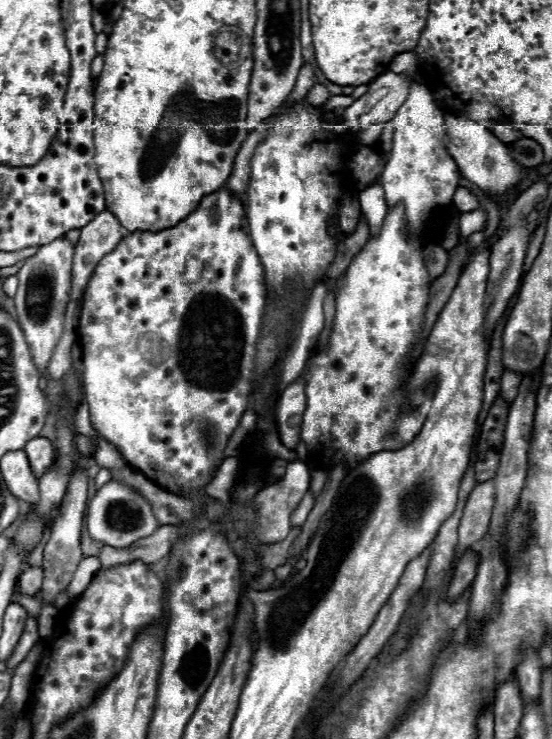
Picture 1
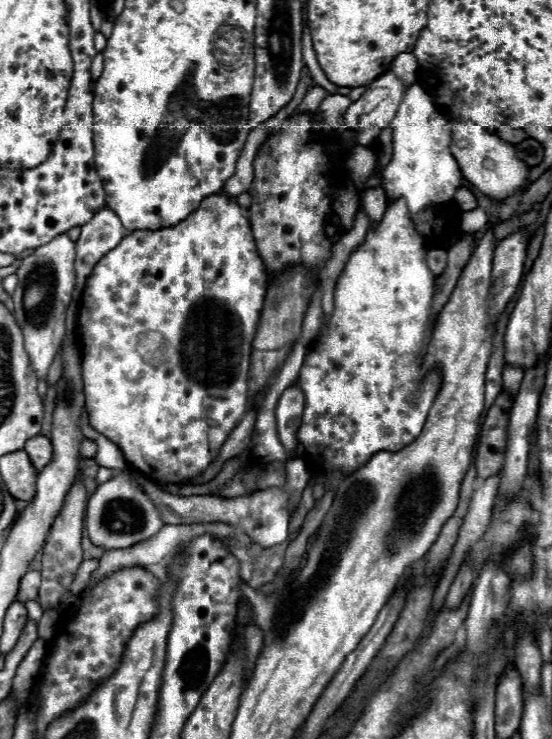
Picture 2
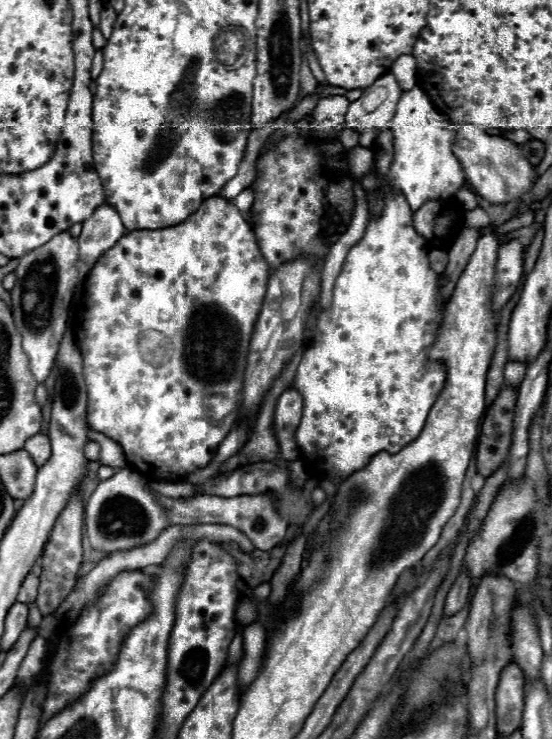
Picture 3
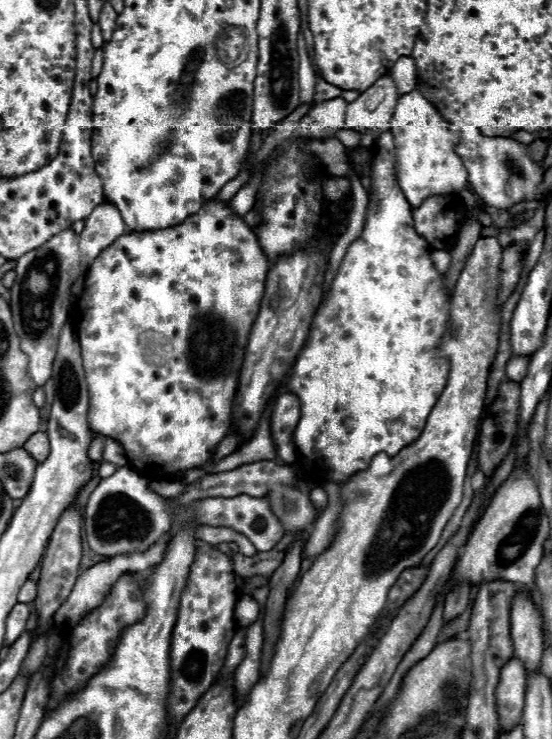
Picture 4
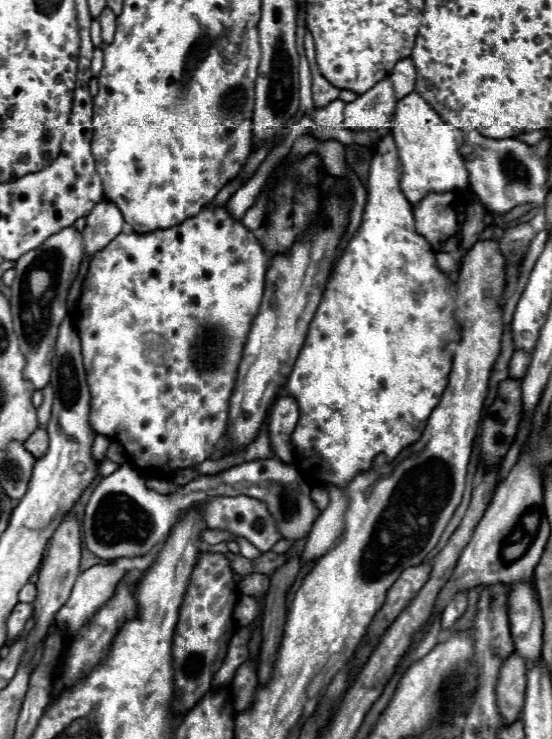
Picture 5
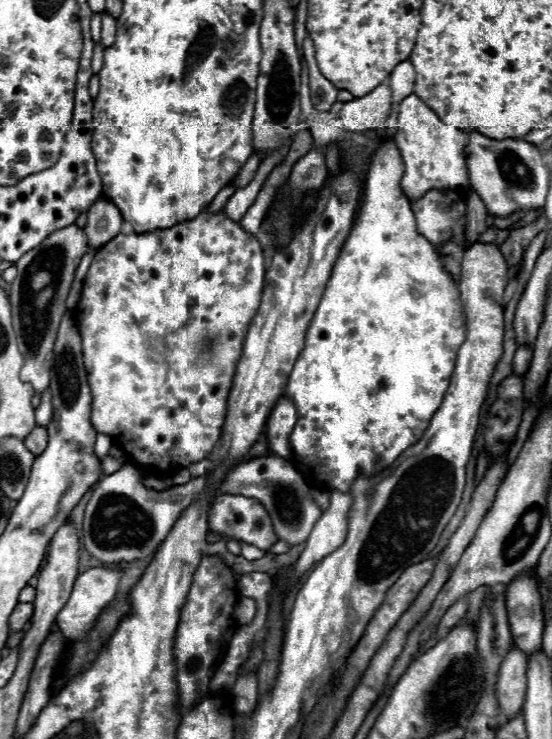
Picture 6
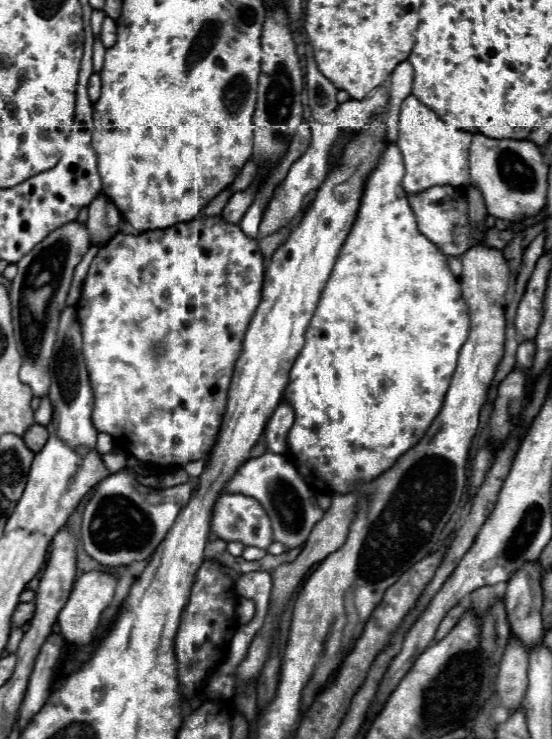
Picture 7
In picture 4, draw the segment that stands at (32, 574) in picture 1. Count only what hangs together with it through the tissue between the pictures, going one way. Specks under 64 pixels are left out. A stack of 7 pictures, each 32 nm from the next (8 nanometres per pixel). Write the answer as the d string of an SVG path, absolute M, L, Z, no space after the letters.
M28 578L28 580L24 582L24 586L20 588L20 592L18 592L18 600L30 604L34 598L36 598L36 582Z

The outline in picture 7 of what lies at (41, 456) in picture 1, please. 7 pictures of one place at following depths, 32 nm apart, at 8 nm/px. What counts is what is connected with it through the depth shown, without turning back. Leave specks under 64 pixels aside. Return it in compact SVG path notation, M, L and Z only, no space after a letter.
M34 424L34 426L26 432L24 442L26 442L26 446L28 446L34 454L38 454L38 450L42 450L42 446L46 446L46 442L48 442L48 430L46 430L44 426L40 426L40 424Z

